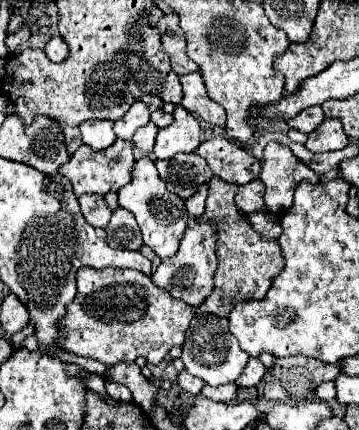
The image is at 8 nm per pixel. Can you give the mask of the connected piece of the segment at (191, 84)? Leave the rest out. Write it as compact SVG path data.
M199 72L187 74L181 78L183 86L183 108L199 116L201 120L207 120L213 126L225 126L225 110L221 104L211 100L207 96L203 76Z

